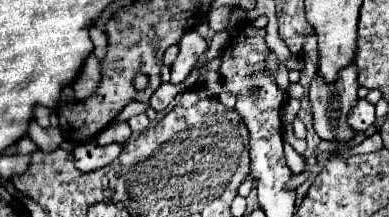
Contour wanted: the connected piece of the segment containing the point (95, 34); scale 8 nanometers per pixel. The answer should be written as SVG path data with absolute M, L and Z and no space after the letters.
M91 25L91 29L89 29L89 35L91 35L91 41L93 41L93 45L95 45L95 49L93 49L93 53L101 59L103 55L105 55L105 47L107 47L107 37L105 37L105 33L99 29L99 27L95 27L95 25Z

